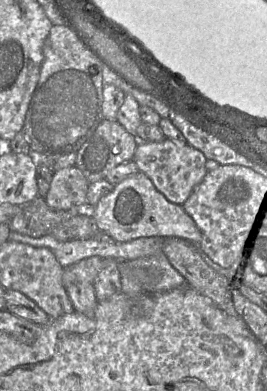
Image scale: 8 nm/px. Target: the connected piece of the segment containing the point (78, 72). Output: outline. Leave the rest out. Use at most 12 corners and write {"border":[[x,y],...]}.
{"border":[[52,26],[23,134],[77,152],[105,119],[103,63]]}

